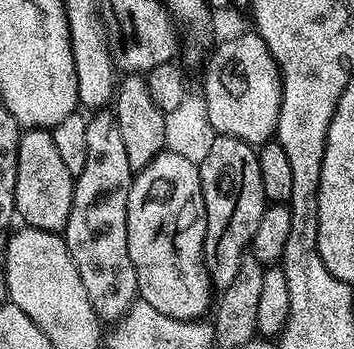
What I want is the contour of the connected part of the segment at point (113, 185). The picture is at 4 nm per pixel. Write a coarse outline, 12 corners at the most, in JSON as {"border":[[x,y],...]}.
{"border":[[113,111],[88,119],[64,239],[88,302],[139,299],[128,258],[135,169]]}

